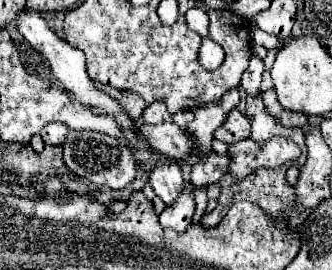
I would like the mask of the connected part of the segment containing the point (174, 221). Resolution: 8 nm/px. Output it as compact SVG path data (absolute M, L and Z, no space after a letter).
M187 182L185 184L185 190L183 194L177 198L177 202L169 208L165 208L161 214L159 214L159 222L163 228L173 228L177 232L185 232L187 226L191 224L191 216L193 216L193 210L195 210L195 202L193 202L193 190L191 190L191 184Z

